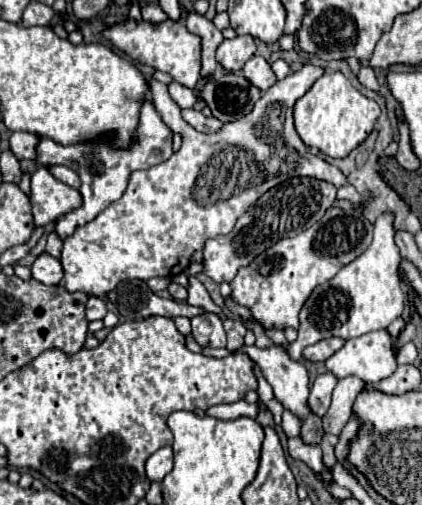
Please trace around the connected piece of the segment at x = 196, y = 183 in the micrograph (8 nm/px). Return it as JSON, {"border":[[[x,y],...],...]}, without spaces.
{"border":[[[305,64],[301,70],[289,74],[287,78],[275,82],[267,92],[263,92],[261,100],[245,118],[223,124],[221,130],[205,134],[191,128],[181,118],[181,108],[171,100],[167,92],[167,84],[149,78],[149,96],[161,114],[163,122],[181,136],[181,148],[163,164],[157,164],[147,170],[137,170],[129,178],[129,186],[125,194],[109,204],[103,212],[97,214],[95,220],[79,226],[71,236],[63,240],[61,264],[65,270],[63,286],[67,292],[83,292],[87,296],[103,298],[111,292],[119,282],[125,280],[149,280],[153,276],[175,276],[189,266],[189,258],[195,250],[201,250],[205,238],[213,238],[219,234],[229,234],[241,214],[245,214],[267,190],[295,176],[309,176],[317,180],[325,180],[335,184],[337,188],[347,182],[343,172],[329,162],[325,162],[319,154],[315,154],[309,146],[303,144],[293,126],[293,106],[297,98],[301,98],[313,82],[323,74],[323,68]]]}

